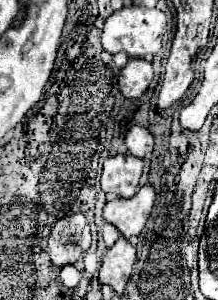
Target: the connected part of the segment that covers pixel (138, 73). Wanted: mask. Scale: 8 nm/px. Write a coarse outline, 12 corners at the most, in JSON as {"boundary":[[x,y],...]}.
{"boundary":[[128,59],[120,71],[120,91],[138,99],[152,81],[146,59]]}

